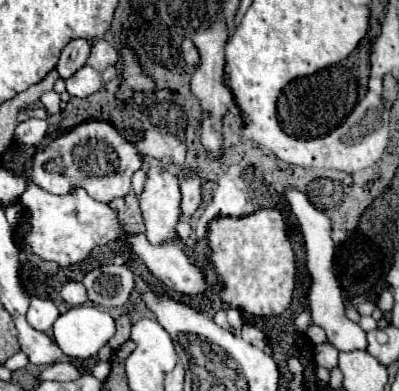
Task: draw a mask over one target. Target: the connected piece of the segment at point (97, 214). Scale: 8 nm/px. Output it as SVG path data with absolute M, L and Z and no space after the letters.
M28 186L20 202L30 214L30 232L20 240L18 248L28 248L38 258L58 264L58 268L80 264L92 254L96 246L120 240L122 226L118 212L108 204L94 200L84 188L74 188L64 196L54 196L38 186Z

